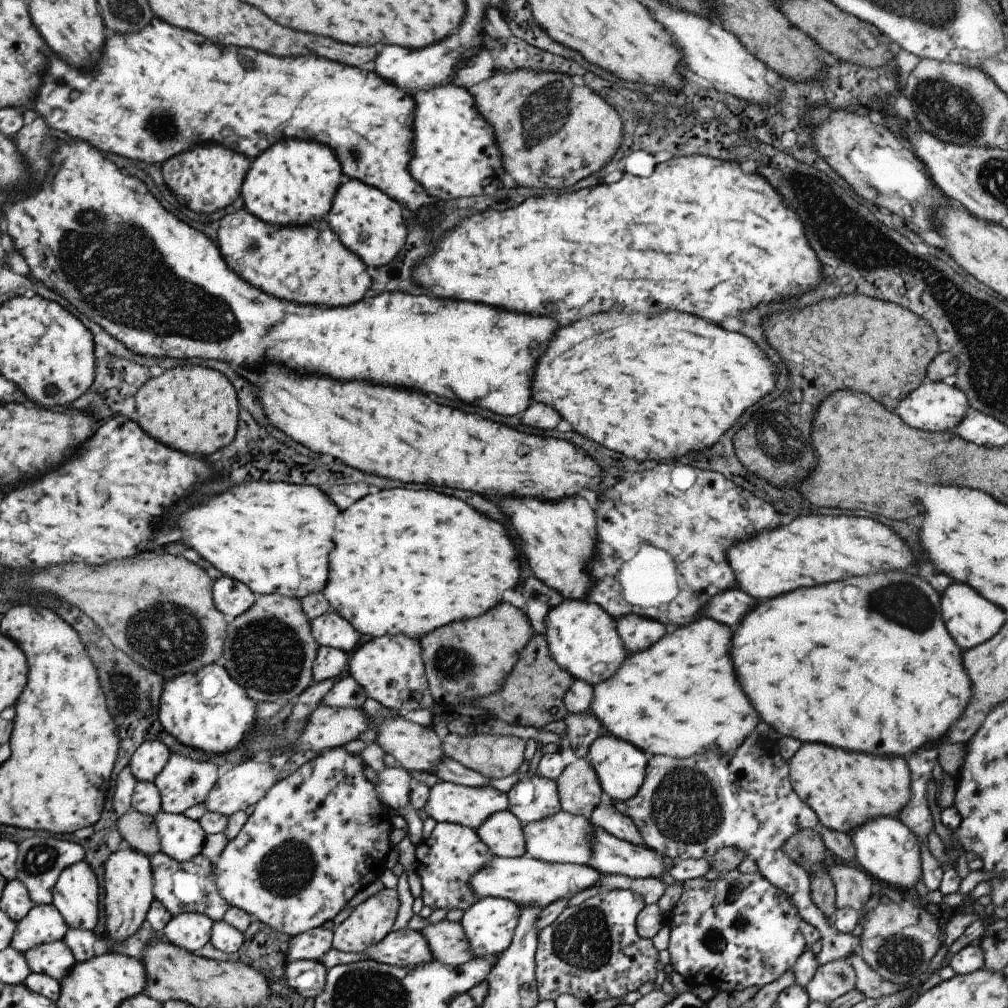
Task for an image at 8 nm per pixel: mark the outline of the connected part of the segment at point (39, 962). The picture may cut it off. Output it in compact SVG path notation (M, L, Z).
M63 940L38 944L31 947L23 956L31 973L46 974L57 982L65 978L73 968L75 958Z

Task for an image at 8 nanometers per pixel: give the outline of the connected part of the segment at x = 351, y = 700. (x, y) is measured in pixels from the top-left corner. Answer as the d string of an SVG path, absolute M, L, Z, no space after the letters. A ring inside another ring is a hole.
M343 674L321 698L321 705L335 708L360 708L365 698L365 690L348 674Z

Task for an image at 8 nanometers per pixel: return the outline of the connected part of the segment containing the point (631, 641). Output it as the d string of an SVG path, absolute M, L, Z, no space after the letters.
M636 614L616 618L615 628L627 654L647 650L668 631L668 628L656 620Z

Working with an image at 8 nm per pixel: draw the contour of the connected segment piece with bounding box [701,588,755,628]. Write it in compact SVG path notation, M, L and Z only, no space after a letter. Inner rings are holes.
M739 589L725 590L721 594L715 594L713 598L703 606L701 615L703 617L721 622L725 626L735 626L739 622L739 618L751 608L755 600L749 598L745 592Z

